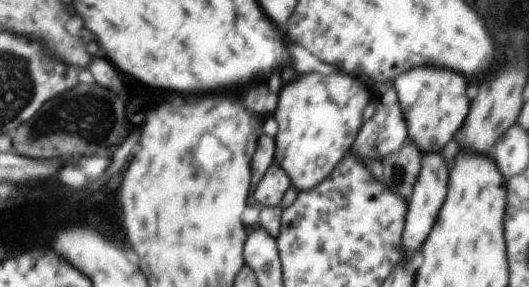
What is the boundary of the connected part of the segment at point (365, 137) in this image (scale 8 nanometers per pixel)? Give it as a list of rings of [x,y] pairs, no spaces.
[[[376,105],[374,115],[360,127],[360,135],[356,135],[351,154],[356,158],[368,157],[378,159],[399,151],[407,139],[407,124],[402,119],[400,105],[382,107]]]

